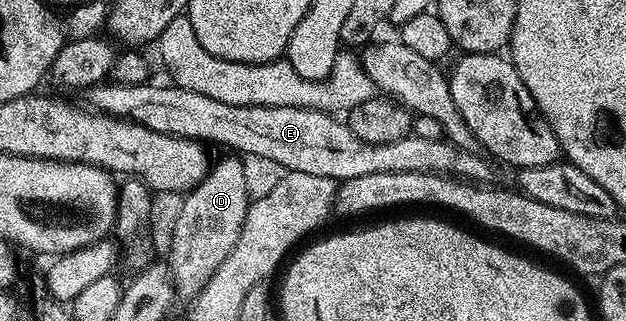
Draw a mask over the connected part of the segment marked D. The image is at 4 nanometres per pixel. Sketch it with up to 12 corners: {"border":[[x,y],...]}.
{"border":[[244,159],[186,195],[169,269],[195,296],[233,252],[252,199]]}

